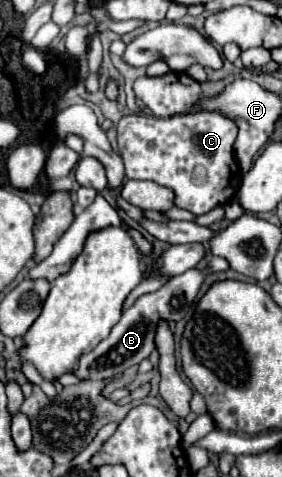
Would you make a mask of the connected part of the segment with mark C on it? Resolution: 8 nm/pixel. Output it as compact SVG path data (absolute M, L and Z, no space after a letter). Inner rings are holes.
M197 111L165 119L125 115L117 123L119 155L129 179L149 179L175 191L175 205L195 215L211 211L215 205L231 201L237 193L235 175L239 163L233 153L237 123L219 111Z

